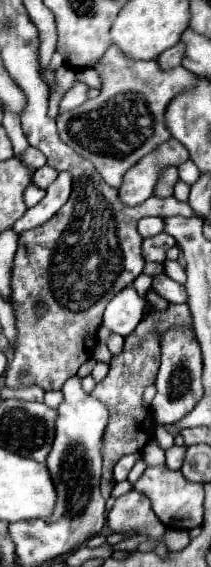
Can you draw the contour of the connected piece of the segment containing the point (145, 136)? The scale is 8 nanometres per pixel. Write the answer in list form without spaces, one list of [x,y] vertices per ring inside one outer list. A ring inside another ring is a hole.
[[[110,46],[104,54],[104,102],[94,106],[82,104],[74,112],[60,114],[60,140],[82,158],[90,160],[106,184],[120,188],[124,172],[170,138],[164,126],[164,110],[176,94],[192,88],[194,82],[192,72],[182,66],[162,70],[156,60],[130,60],[116,46]]]

